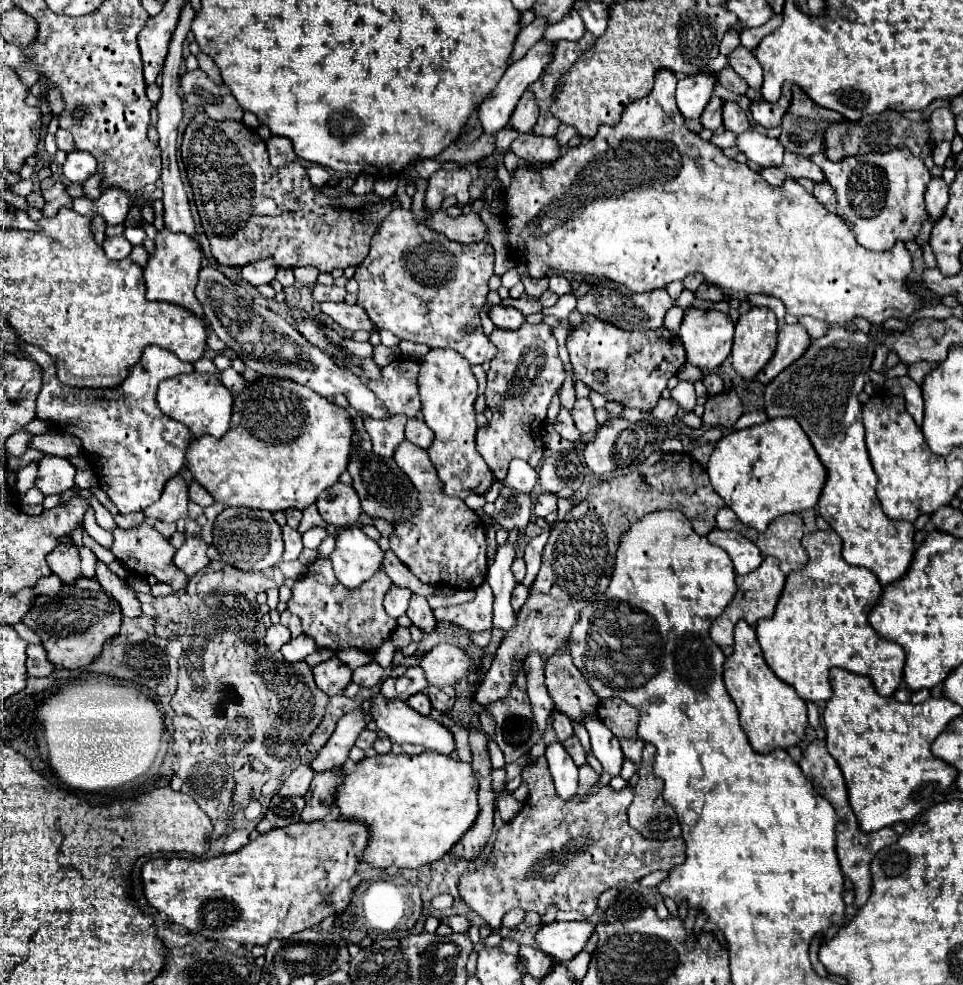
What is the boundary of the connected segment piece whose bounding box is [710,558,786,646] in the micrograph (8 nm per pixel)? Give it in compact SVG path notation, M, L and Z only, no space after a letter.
M764 558L762 564L760 564L752 574L748 574L748 576L738 576L738 578L736 578L738 592L736 592L732 604L724 610L724 614L712 622L710 638L712 638L718 646L732 646L732 640L734 640L732 632L734 632L734 626L736 626L738 620L744 620L744 622L748 622L750 626L754 626L760 618L770 618L770 616L774 614L776 602L778 602L778 598L780 598L780 594L782 594L784 582L786 582L786 576L780 572L776 558Z

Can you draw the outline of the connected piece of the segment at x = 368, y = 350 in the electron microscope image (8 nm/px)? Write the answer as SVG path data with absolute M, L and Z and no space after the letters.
M342 340L340 346L344 348L346 354L358 356L358 358L372 358L374 346L370 342L354 342L354 340Z

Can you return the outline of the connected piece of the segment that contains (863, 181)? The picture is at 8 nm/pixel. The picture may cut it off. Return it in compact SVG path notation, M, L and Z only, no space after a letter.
M896 148L884 154L850 156L838 164L824 158L824 154L814 154L810 160L824 170L828 184L836 192L838 216L856 234L858 244L868 250L892 250L898 240L908 242L918 236L928 218L924 210L924 192L930 182L930 172L912 152Z

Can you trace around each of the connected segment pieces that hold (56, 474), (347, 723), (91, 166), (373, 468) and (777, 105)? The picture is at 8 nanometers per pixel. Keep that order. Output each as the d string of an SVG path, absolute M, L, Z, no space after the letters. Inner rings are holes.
M44 456L38 462L36 486L42 490L44 496L60 494L60 492L74 488L74 474L76 474L76 468L72 466L70 460L56 458L56 456Z
M354 710L350 714L344 714L338 720L338 726L332 734L332 738L326 742L326 746L318 752L318 756L312 760L314 772L326 772L334 766L342 766L348 760L350 748L354 746L358 734L368 726L372 716L362 710Z
M72 150L62 166L64 176L70 182L84 182L88 176L92 176L96 172L96 158L90 152L80 152L80 150Z
M352 448L348 472L354 478L354 490L360 496L364 514L368 514L370 518L382 518L390 524L404 522L404 520L410 520L414 516L414 512L420 504L418 492L416 492L416 488L412 488L412 482L396 466L396 462L392 458L380 458L374 452L364 454L364 452L358 452L356 448ZM362 458L366 458L366 460L362 460Z
M784 84L782 88L782 96L778 102L752 102L750 106L750 112L752 112L752 118L764 126L764 128L774 128L774 126L780 126L782 124L782 116L786 114L788 106L790 106L790 100L792 100L792 84Z

